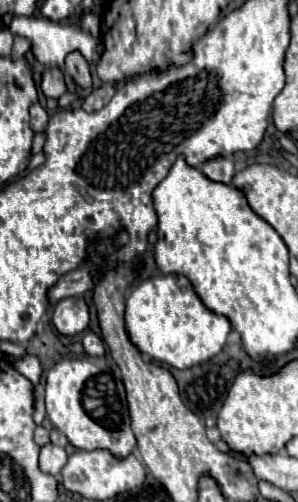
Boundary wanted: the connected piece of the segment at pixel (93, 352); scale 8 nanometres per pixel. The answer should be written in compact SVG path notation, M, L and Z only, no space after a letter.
M87 330L85 336L83 336L83 348L85 348L85 352L87 352L89 356L93 356L93 358L105 354L105 344L103 344L103 340L101 340L95 332L91 332L91 330Z

